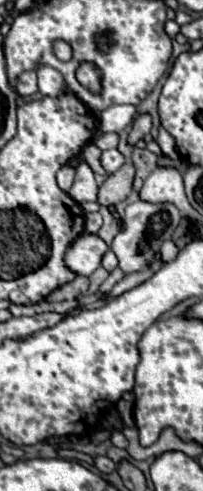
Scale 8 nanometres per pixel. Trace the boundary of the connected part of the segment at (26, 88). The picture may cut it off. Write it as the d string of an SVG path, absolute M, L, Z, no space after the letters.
M24 71L24 73L18 77L18 85L16 85L18 93L20 93L22 97L34 95L34 93L38 91L38 83L36 83L36 81L38 81L38 79L36 79L36 73L34 73L34 71Z

